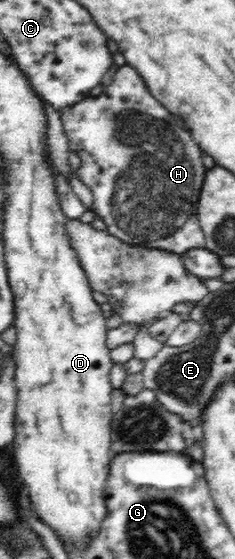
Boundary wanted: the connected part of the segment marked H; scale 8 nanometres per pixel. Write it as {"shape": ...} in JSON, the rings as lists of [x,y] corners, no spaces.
{"shape":[[[120,66],[113,77],[113,81],[108,86],[103,87],[100,95],[95,97],[89,96],[85,100],[73,104],[73,106],[63,108],[60,118],[63,122],[65,135],[68,138],[68,146],[71,151],[77,153],[77,156],[81,160],[81,165],[76,170],[76,174],[78,174],[80,181],[93,193],[91,210],[95,213],[96,218],[103,220],[106,231],[123,240],[125,244],[134,244],[135,246],[145,248],[157,248],[182,255],[192,248],[203,248],[205,246],[205,235],[196,215],[197,202],[203,186],[203,178],[205,178],[205,174],[203,174],[205,169],[203,161],[201,161],[202,150],[192,139],[191,133],[177,126],[177,118],[173,118],[173,114],[158,100],[155,100],[155,97],[150,93],[150,90],[147,90],[147,86],[145,86],[145,82],[141,78],[142,76],[139,76],[137,71],[133,70],[131,66]]]}

